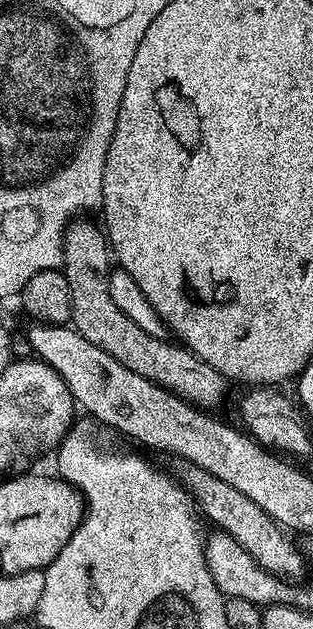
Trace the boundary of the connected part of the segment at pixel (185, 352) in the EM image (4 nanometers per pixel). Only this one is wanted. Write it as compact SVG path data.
M82 215L79 221L71 220L62 232L62 273L68 279L68 291L72 295L70 321L79 335L88 339L100 351L108 351L116 363L124 363L128 371L144 375L162 389L194 405L201 411L214 411L226 397L228 382L216 367L204 363L185 345L175 343L166 337L148 335L144 327L132 323L110 294L110 275L112 272L112 250L103 226Z

